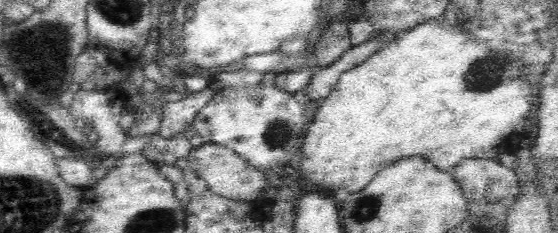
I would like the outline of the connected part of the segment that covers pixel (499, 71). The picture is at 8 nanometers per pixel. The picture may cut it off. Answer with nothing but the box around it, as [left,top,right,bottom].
[296,18,536,193]

